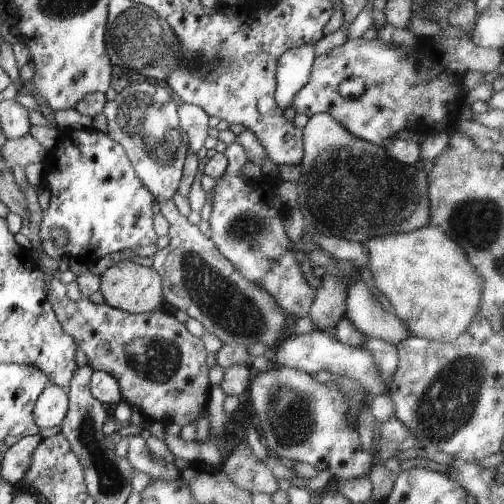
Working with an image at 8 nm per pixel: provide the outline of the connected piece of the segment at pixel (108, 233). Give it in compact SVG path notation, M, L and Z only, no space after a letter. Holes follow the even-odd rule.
M94 128L68 129L62 132L60 141L50 154L55 160L56 172L45 173L43 177L52 192L52 200L43 214L39 233L42 250L46 255L57 262L71 257L78 262L94 264L108 254L156 243L159 236L154 230L153 216L155 214L152 210L156 198L138 178L120 143L113 141L107 133ZM53 228L63 228L67 232L68 242L63 247L54 246L50 238Z

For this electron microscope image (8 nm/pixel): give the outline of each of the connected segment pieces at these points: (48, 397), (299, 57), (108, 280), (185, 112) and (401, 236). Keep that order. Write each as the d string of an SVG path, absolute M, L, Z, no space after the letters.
M48 382L44 392L40 394L36 406L34 406L35 424L41 430L61 426L68 412L69 404L67 390L62 386L56 386L56 384Z
M304 45L287 50L278 58L277 87L274 98L283 110L310 80L313 62L317 54L314 45Z
M130 260L114 263L100 276L100 292L104 302L132 314L147 313L163 308L165 304L161 276L152 267L135 264Z
M192 103L180 104L177 113L180 127L188 137L189 150L197 154L198 150L204 146L204 140L208 136L209 114Z
M428 224L409 233L396 233L393 235L371 238L364 244L369 252L369 263L366 268L369 268L372 271L374 288L377 288L377 292L380 291L380 296L382 294L390 302L391 310L398 318L400 318L400 320L402 320L402 322L404 322L404 324L406 324L406 326L408 326L411 335L422 337L429 341L450 342L458 338L462 333L465 333L469 328L469 325L473 322L473 318L480 314L480 298L483 291L483 278L480 276L477 268L468 260L464 250L462 250L462 248L460 248L460 246L458 246L458 244L456 244L456 242L442 230L442 228Z

